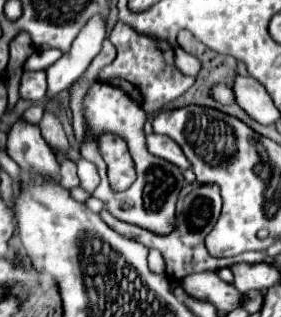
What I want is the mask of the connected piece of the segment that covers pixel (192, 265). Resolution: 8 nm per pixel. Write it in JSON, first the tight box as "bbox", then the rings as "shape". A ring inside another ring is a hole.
{"bbox":[103,183,265,281],"shape":[[[191,183],[191,185],[185,185],[179,193],[179,201],[177,201],[177,217],[175,217],[175,229],[171,231],[171,235],[167,237],[159,237],[151,231],[145,231],[141,227],[135,227],[135,225],[129,225],[129,223],[123,223],[115,217],[103,217],[103,221],[107,225],[111,225],[111,229],[115,229],[117,233],[125,235],[125,237],[131,237],[139,243],[143,243],[145,247],[153,247],[153,249],[159,249],[165,263],[167,263],[167,275],[169,279],[173,281],[179,281],[183,279],[185,275],[191,275],[191,273],[203,273],[203,271],[217,271],[217,269],[223,269],[227,265],[235,265],[235,263],[259,263],[265,259],[265,253],[247,253],[247,255],[239,255],[239,257],[233,257],[233,259],[217,259],[217,257],[211,257],[209,251],[205,249],[205,243],[203,239],[207,237],[207,233],[211,231],[211,227],[215,225],[217,217],[221,213],[221,195],[219,195],[219,187],[217,185],[201,185],[201,183]]]}

